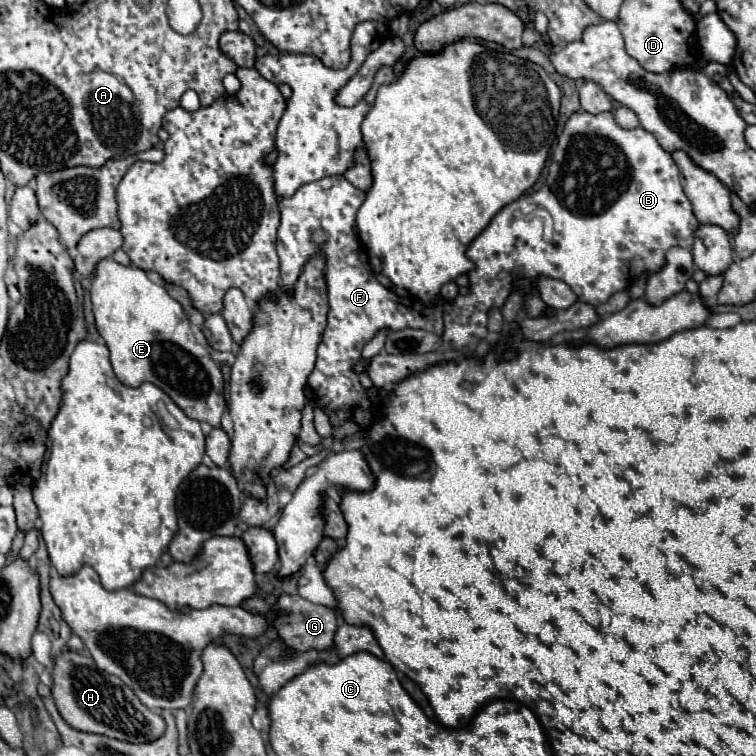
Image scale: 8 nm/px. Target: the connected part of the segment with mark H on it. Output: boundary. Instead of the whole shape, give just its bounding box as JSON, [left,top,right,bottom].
[53,650,165,744]

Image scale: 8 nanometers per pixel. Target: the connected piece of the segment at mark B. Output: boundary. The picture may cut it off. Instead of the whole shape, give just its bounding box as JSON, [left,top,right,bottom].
[441,110,697,348]

